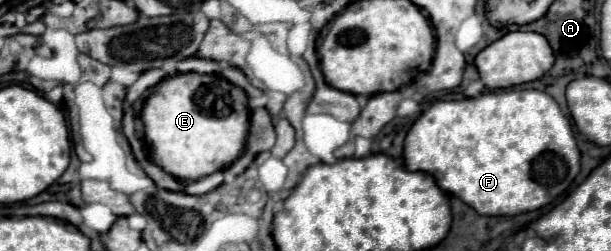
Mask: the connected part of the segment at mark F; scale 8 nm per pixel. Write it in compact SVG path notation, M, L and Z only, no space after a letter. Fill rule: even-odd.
M513 89L487 91L473 99L433 103L409 129L403 157L409 171L425 171L433 175L443 191L453 193L479 215L515 217L527 211L537 211L563 195L579 173L581 155L571 123L551 95L533 89Z

